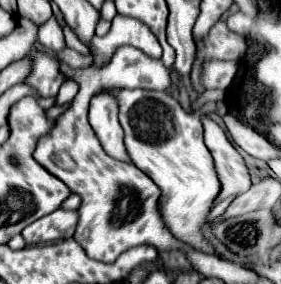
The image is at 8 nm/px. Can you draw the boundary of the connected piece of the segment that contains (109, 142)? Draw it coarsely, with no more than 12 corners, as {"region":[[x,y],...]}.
{"region":[[114,89],[92,97],[88,119],[104,151],[130,163]]}

